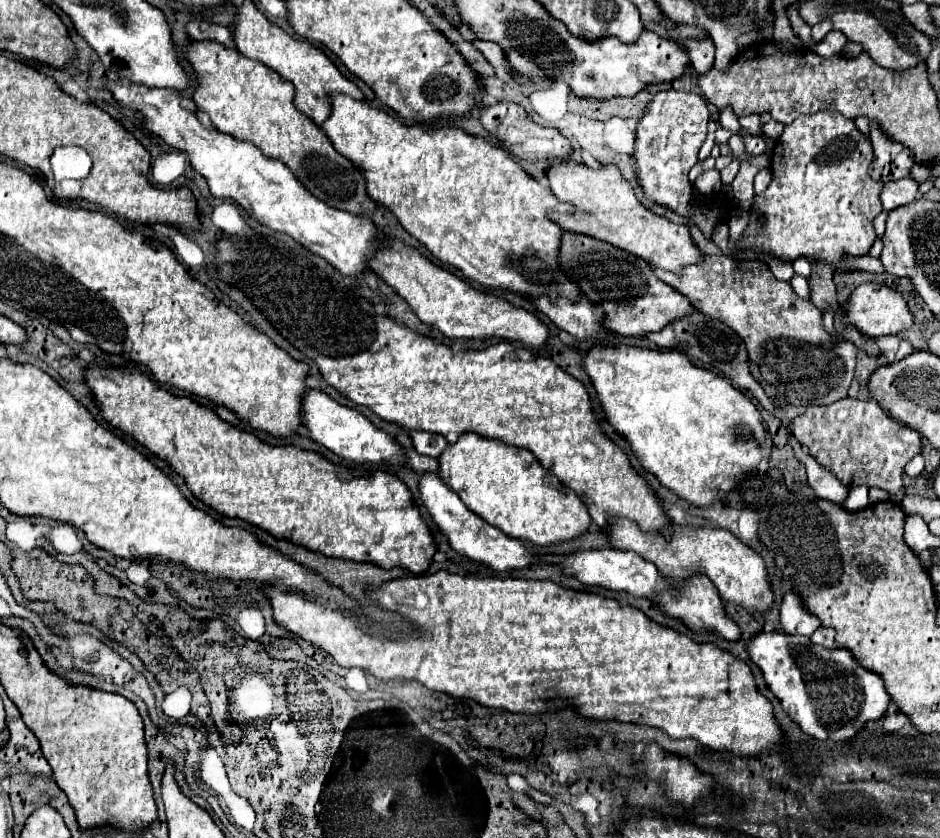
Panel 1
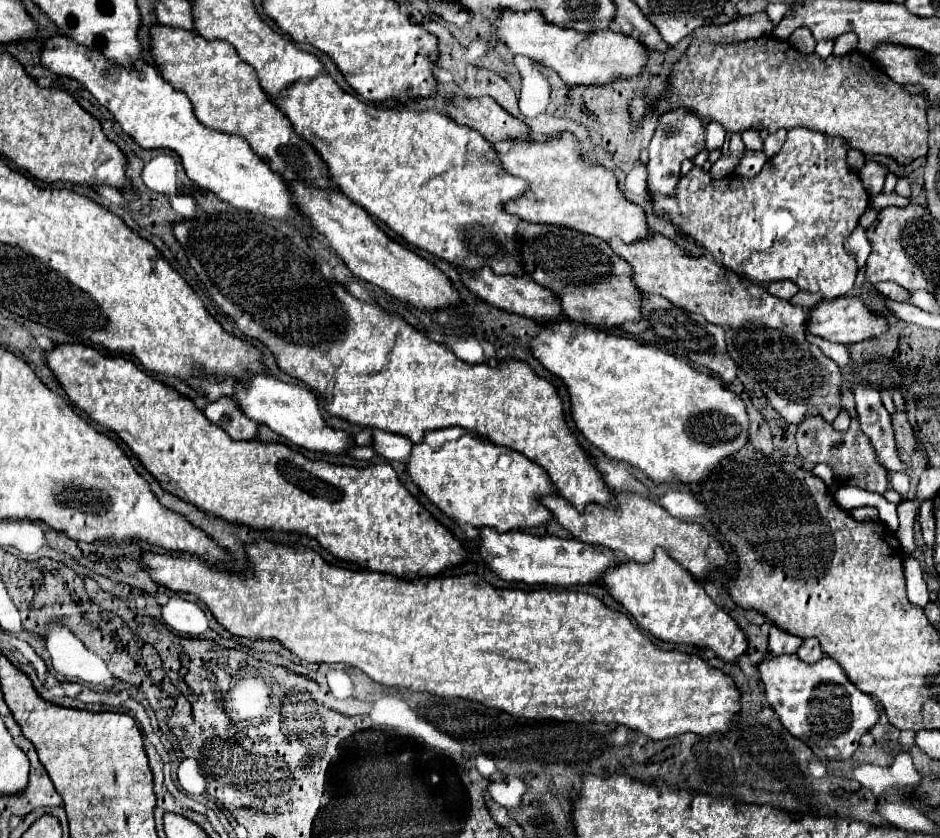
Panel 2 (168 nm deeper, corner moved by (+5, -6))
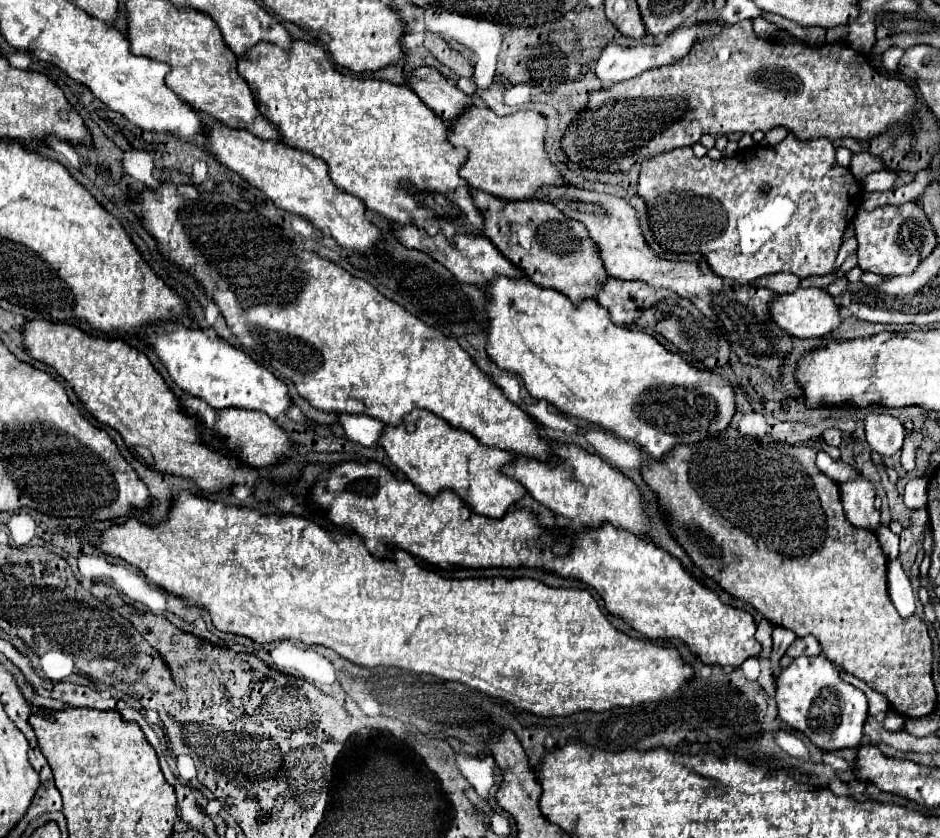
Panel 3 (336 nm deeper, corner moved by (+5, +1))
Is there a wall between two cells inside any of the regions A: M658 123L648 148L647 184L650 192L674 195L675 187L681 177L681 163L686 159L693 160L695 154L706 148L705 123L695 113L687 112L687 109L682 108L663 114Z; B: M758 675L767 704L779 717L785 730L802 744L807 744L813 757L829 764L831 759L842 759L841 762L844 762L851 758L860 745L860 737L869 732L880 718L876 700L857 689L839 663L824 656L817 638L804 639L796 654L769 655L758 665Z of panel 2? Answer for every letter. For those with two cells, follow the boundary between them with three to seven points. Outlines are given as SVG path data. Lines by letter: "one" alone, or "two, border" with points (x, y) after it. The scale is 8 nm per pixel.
A: one
B: two, border (796, 654), (800, 660), (810, 663), (818, 661), (823, 655)

